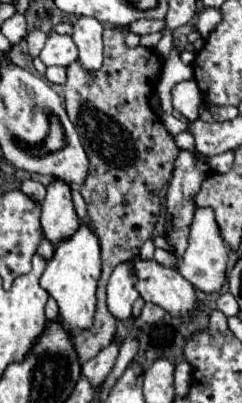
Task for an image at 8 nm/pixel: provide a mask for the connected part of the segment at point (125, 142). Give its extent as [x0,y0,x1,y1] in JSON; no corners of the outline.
[65,28,179,364]

